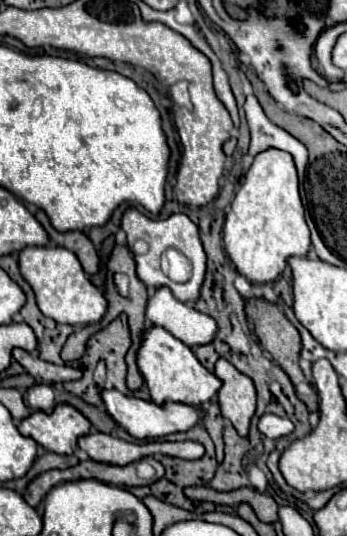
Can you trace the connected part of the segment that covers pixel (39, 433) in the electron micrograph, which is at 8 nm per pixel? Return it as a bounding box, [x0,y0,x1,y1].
[18,404,90,454]

